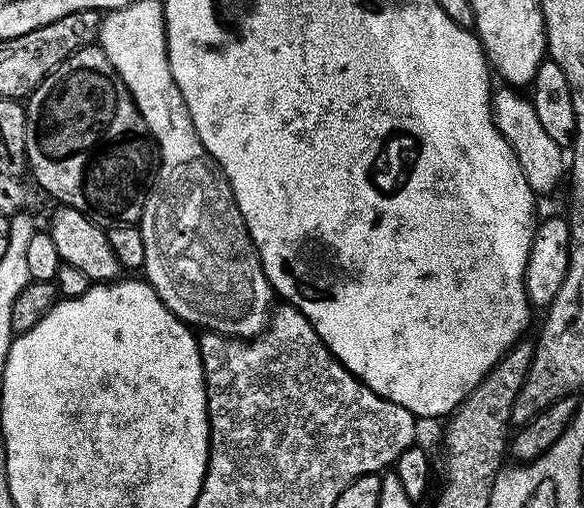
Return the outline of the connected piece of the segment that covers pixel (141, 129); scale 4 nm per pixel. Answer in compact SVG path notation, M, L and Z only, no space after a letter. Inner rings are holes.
M100 45L84 46L63 64L59 64L28 95L25 106L27 116L27 148L25 160L28 173L61 206L70 206L98 224L137 224L153 179L157 177L159 155L139 108L135 108L127 84L115 72L111 60ZM129 186L129 195L121 194Z

